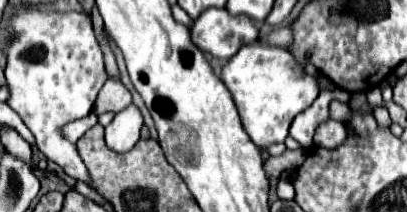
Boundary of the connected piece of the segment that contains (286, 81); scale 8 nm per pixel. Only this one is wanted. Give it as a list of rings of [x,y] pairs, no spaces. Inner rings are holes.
[[[259,41],[243,45],[223,67],[221,79],[235,95],[243,127],[257,147],[285,141],[295,115],[305,111],[319,95],[317,79],[307,75],[287,49]]]

